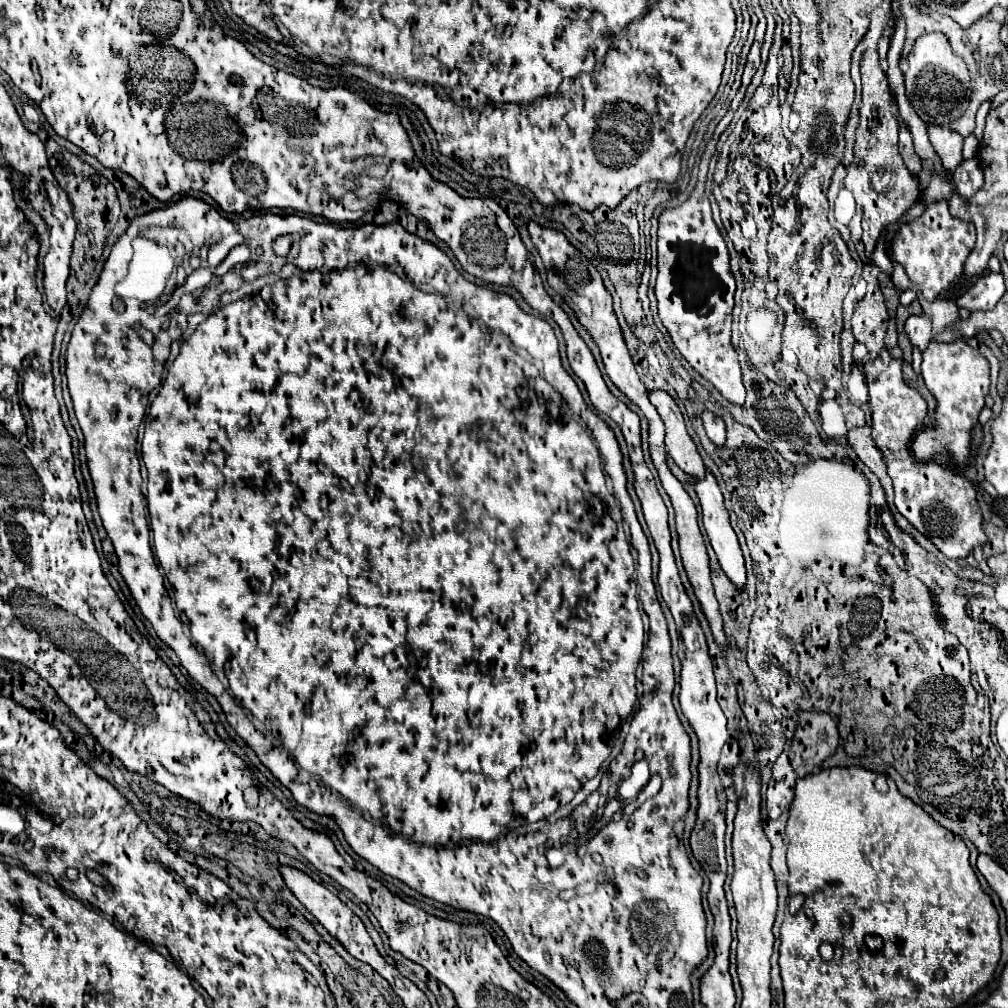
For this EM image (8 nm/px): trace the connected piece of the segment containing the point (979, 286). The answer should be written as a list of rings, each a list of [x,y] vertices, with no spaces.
[[[984,273],[976,281],[976,287],[972,285],[960,299],[956,299],[956,305],[966,307],[970,311],[992,309],[996,307],[996,303],[1004,293],[1006,293],[1006,287],[1004,287],[1002,273]]]

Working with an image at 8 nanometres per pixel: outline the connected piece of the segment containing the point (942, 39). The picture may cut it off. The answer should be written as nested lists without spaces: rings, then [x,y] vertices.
[[[926,33],[916,39],[914,49],[908,55],[908,71],[904,73],[906,95],[914,111],[928,125],[948,125],[968,109],[972,97],[970,73],[966,63],[952,51],[944,33]]]

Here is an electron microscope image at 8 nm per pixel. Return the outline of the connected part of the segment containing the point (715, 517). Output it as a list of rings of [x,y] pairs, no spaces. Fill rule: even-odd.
[[[706,469],[706,475],[702,479],[694,479],[694,489],[696,489],[696,495],[700,499],[700,505],[702,505],[702,515],[704,515],[704,529],[710,537],[710,543],[712,543],[712,549],[716,551],[716,557],[720,561],[720,567],[722,571],[730,577],[730,581],[742,589],[744,583],[746,583],[746,569],[744,569],[744,557],[742,557],[742,551],[740,551],[740,545],[738,545],[738,537],[730,525],[730,519],[728,519],[728,511],[724,507],[724,499],[722,499],[722,493],[720,493],[720,487],[716,483],[716,477],[712,475],[710,469]]]

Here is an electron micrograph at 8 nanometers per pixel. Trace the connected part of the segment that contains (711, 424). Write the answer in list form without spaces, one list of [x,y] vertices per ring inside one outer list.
[[[704,411],[702,413],[702,421],[704,421],[706,435],[710,437],[710,441],[714,445],[718,445],[718,447],[724,445],[724,439],[726,439],[726,425],[724,425],[724,421],[718,415],[714,415],[712,411]]]

